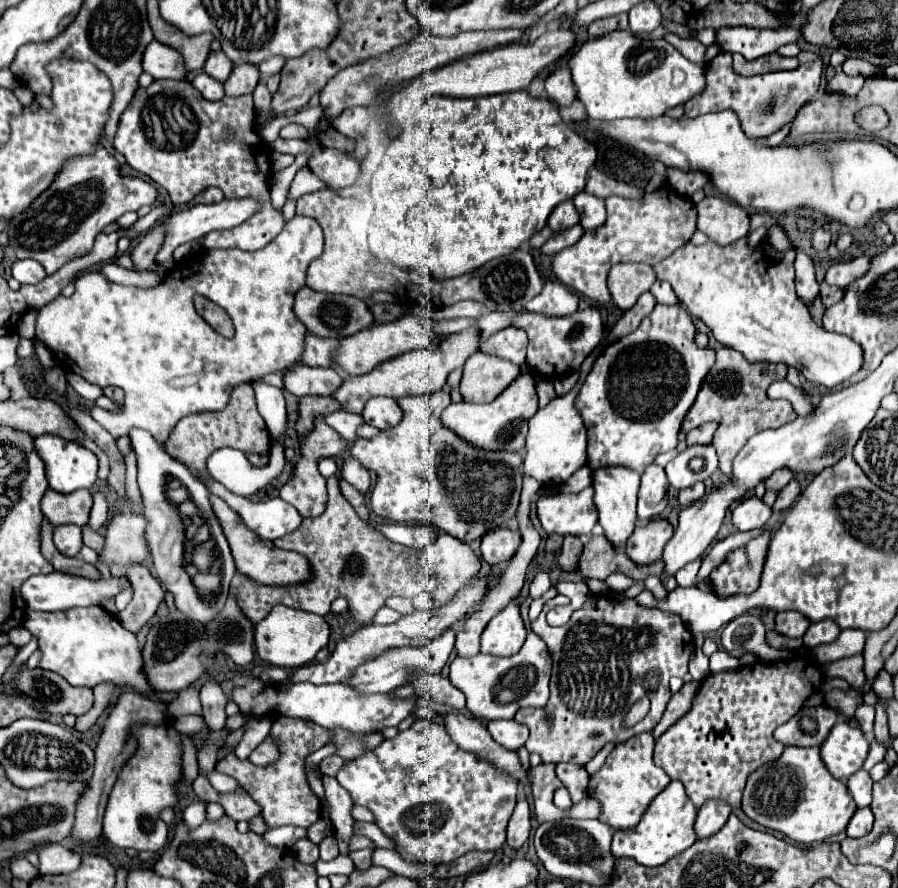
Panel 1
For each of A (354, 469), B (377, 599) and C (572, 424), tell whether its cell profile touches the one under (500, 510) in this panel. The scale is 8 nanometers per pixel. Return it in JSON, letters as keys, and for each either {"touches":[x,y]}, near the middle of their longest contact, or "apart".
{"A":{"touches":[358,462]},"B":{"touches":[454,536]},"C":{"touches":[522,464]}}

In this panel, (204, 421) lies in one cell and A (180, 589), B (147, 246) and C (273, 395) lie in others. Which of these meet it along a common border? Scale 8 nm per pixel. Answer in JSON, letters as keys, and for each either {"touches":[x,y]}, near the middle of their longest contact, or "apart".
{"A":{"touches":[182,463]},"B":"apart","C":{"touches":[258,410]}}

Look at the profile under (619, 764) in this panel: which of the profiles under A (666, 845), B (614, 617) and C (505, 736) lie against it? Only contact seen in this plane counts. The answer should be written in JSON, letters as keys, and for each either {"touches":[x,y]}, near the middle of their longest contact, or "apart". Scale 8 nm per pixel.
{"A":{"touches":[644,812]},"B":{"touches":[633,735]},"C":"apart"}

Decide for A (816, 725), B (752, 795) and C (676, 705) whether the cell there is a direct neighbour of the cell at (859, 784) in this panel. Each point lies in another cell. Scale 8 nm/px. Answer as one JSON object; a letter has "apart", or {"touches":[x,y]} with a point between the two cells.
{"A":"apart","B":{"touches":[851,795]},"C":"apart"}

